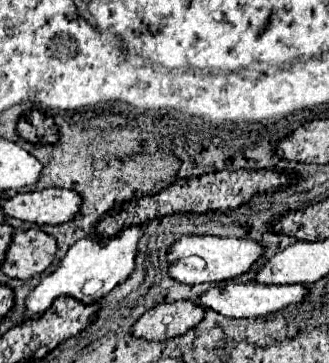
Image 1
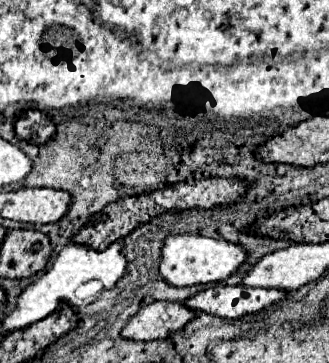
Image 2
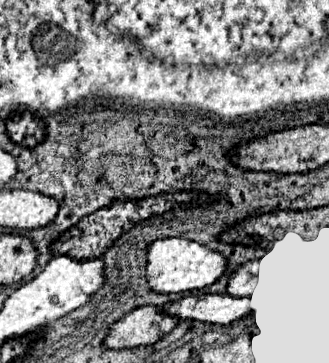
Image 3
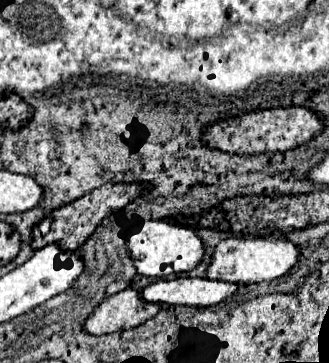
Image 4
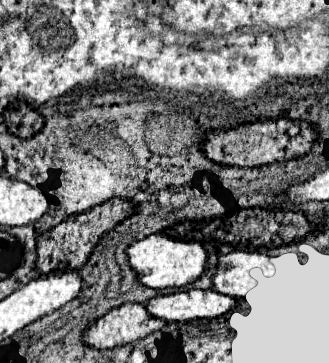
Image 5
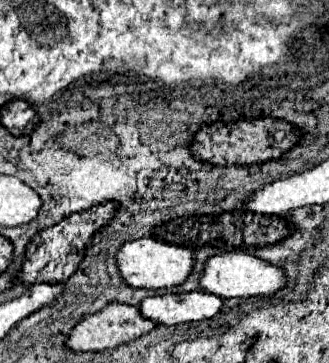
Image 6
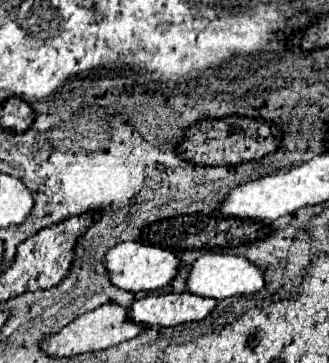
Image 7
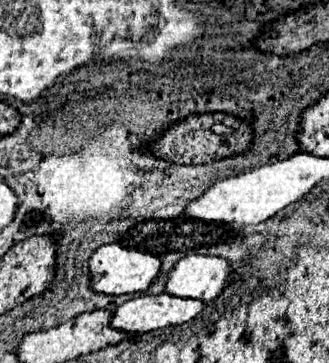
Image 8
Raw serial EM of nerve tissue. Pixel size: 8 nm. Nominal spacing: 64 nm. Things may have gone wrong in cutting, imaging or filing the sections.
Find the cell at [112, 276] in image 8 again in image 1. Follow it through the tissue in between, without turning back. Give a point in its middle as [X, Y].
[192, 260]

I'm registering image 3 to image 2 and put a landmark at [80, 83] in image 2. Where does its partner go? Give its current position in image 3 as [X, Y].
[75, 88]

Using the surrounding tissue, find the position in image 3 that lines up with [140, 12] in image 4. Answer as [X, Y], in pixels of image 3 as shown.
[151, 30]

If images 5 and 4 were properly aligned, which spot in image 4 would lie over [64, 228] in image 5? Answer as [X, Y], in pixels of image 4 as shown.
[50, 217]

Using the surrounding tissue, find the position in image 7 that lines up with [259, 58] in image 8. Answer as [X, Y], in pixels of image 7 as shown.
[271, 61]

